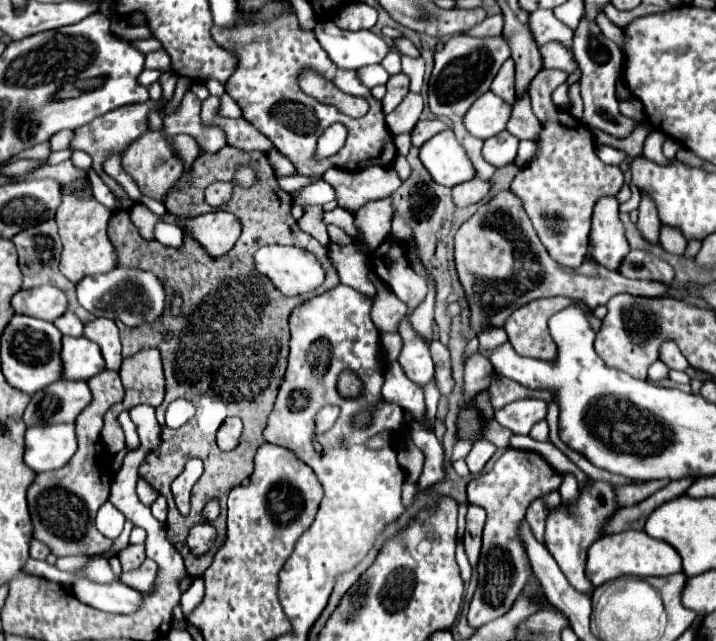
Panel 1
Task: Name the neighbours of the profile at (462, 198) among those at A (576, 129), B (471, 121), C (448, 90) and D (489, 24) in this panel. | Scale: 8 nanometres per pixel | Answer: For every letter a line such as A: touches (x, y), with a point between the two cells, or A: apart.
A: apart
B: apart
C: touches (482, 178)
D: apart

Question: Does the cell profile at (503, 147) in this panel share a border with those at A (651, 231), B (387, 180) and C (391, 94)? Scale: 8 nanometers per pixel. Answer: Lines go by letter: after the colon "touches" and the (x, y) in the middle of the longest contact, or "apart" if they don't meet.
A: apart
B: apart
C: apart

